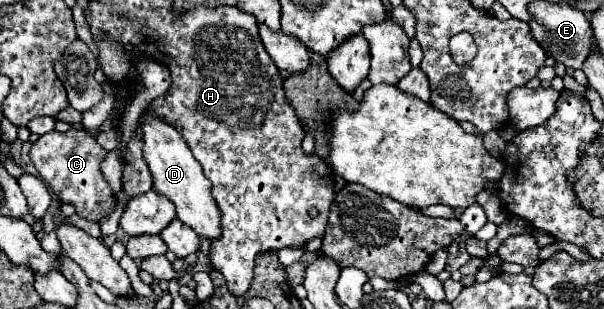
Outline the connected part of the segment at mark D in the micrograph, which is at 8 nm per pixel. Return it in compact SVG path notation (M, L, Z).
M154 115L142 117L142 131L144 131L144 159L148 161L150 173L154 177L154 191L168 197L176 205L178 219L192 227L196 235L206 239L218 239L220 229L220 211L218 203L212 197L212 183L202 173L200 163L194 159L194 155L188 149L188 143L184 143L184 137L168 123Z

